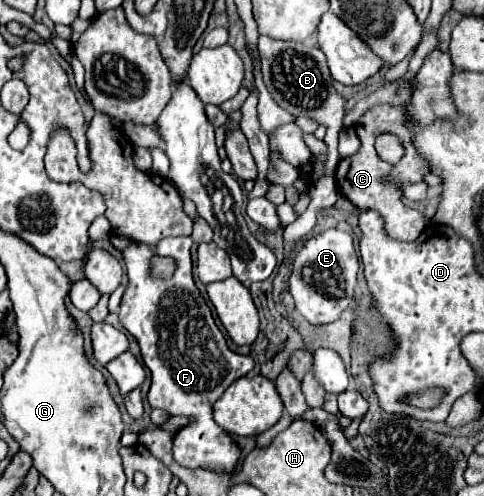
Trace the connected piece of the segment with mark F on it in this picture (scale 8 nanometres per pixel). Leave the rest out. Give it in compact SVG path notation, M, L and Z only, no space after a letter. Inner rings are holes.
M190 237L162 239L156 253L170 255L178 261L178 269L168 281L148 275L152 249L144 243L130 243L122 249L126 263L128 287L120 303L120 323L140 345L144 365L150 369L150 407L168 411L170 415L192 415L186 427L174 435L174 459L182 467L208 469L214 473L232 473L240 459L240 447L212 419L212 405L222 397L232 381L244 377L254 367L252 357L242 357L228 349L224 335L212 319L210 307L202 299L192 279Z

